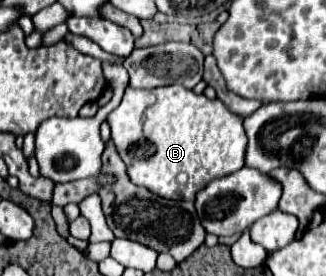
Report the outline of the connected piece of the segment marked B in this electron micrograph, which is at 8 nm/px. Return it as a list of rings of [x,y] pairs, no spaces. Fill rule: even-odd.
[[[173,84],[153,90],[137,90],[129,86],[121,104],[107,116],[107,122],[111,126],[111,138],[127,166],[131,182],[145,186],[161,198],[193,200],[195,194],[213,178],[221,178],[245,166],[247,136],[243,130],[243,116],[227,110],[227,106],[219,98],[209,100],[207,96],[195,94],[185,86]],[[179,176],[183,176],[185,180],[181,182]]]

